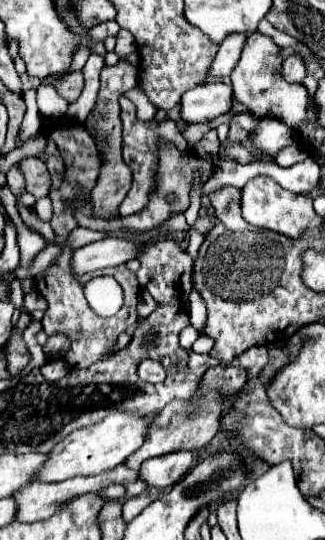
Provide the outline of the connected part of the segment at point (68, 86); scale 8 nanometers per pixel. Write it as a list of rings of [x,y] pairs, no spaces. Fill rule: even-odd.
[[[71,72],[61,80],[43,80],[41,84],[51,84],[57,88],[57,92],[67,100],[75,102],[83,90],[83,74],[81,72]]]

